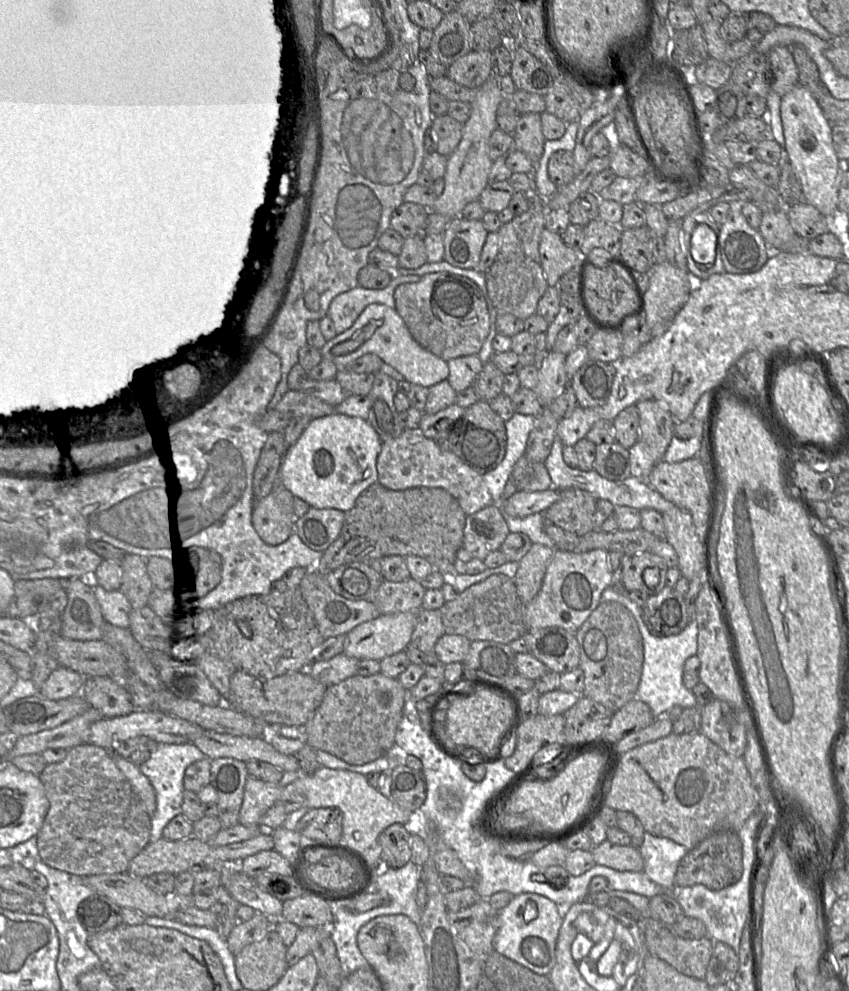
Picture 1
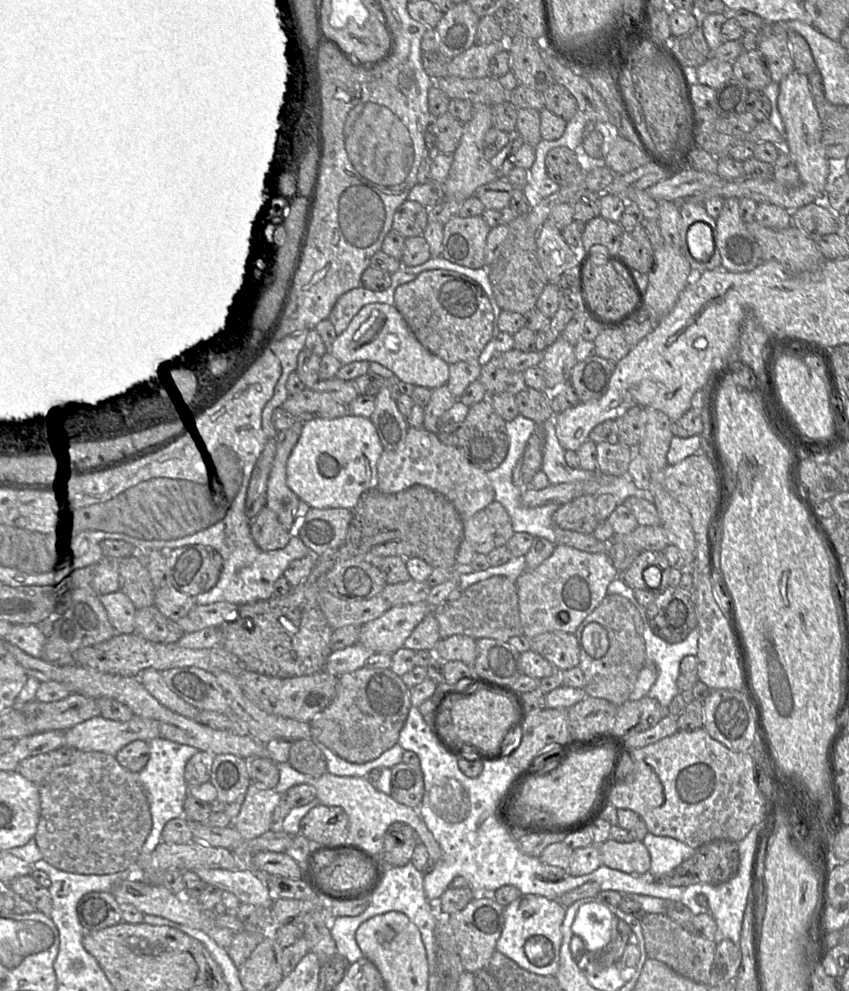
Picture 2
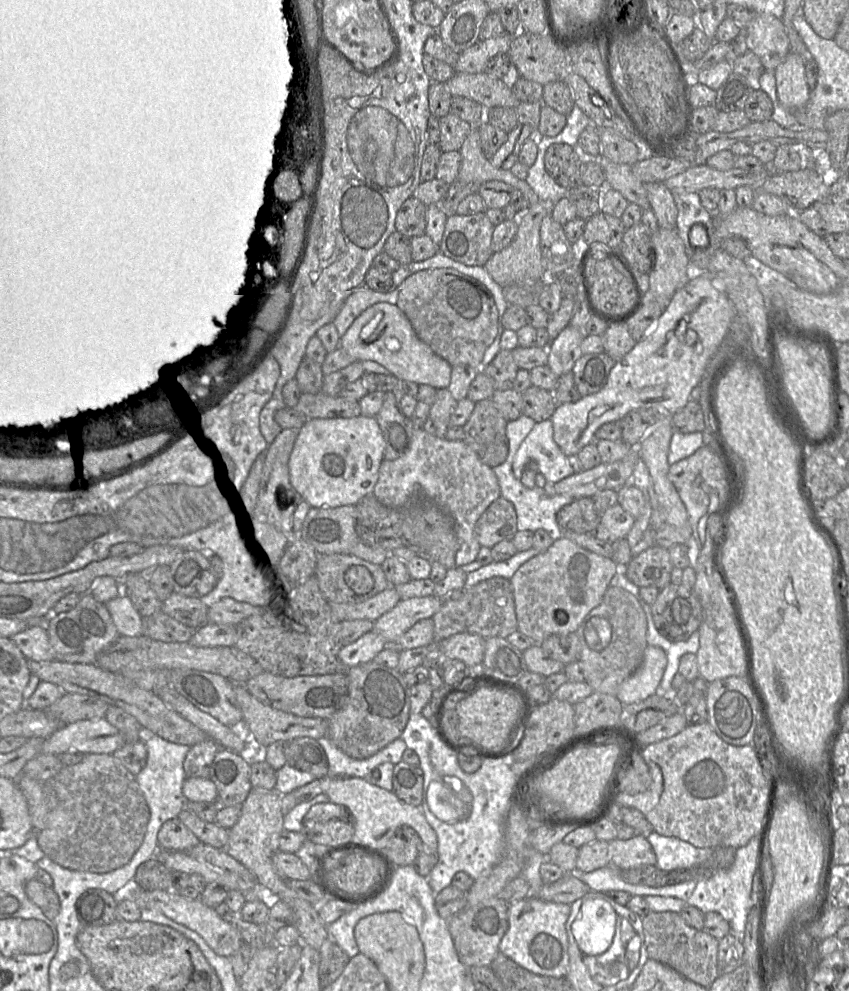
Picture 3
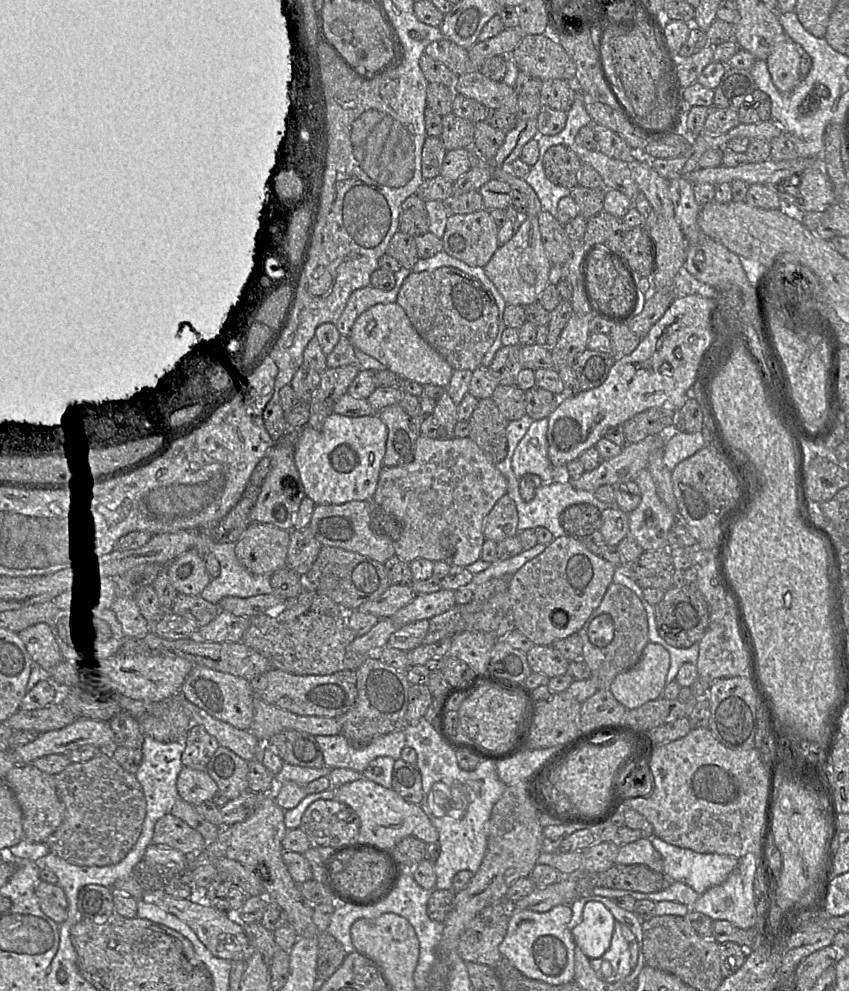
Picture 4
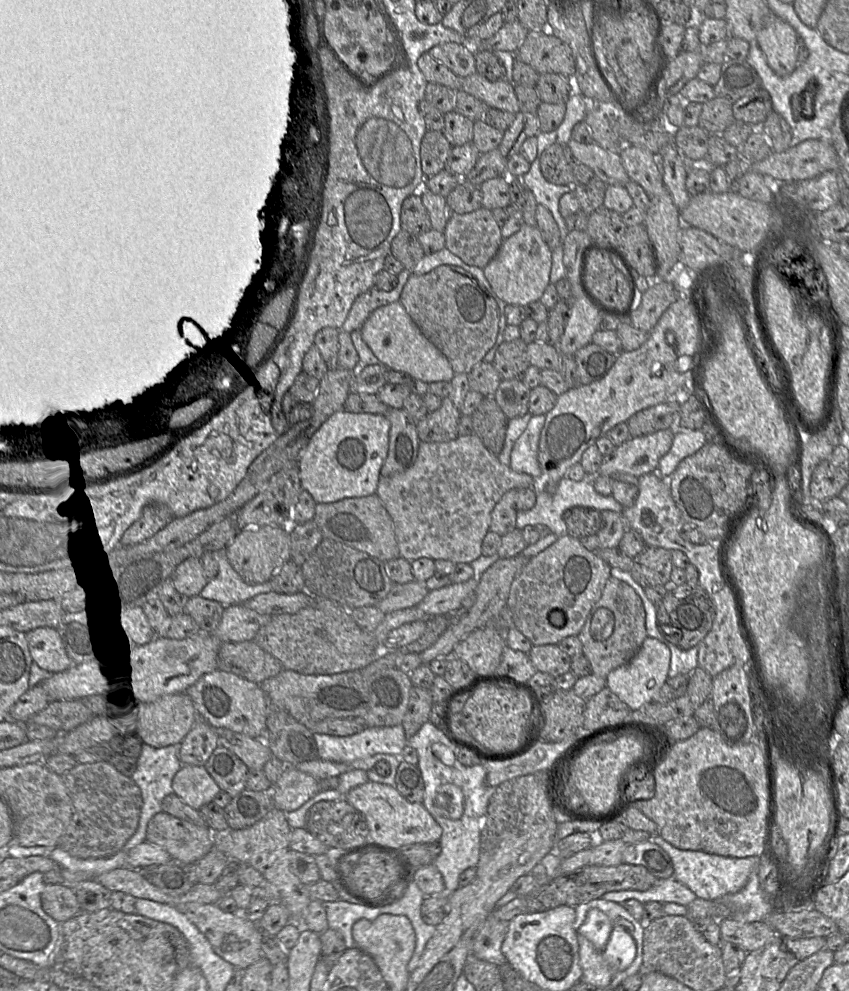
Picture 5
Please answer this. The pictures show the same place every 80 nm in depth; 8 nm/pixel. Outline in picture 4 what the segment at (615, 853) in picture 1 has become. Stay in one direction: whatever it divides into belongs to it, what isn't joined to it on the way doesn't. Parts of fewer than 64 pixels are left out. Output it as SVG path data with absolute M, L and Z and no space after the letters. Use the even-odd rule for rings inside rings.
M647 838L620 845L615 863L645 865L652 871L659 873L662 873L664 869L664 861L661 854Z

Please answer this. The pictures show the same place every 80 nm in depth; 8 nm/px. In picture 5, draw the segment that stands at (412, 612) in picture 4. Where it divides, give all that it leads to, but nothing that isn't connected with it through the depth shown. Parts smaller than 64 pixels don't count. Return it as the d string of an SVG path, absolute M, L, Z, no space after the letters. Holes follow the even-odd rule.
M477 578L465 582L450 583L437 590L429 591L416 606L429 616L455 614L462 610L462 600L470 593L475 593Z

